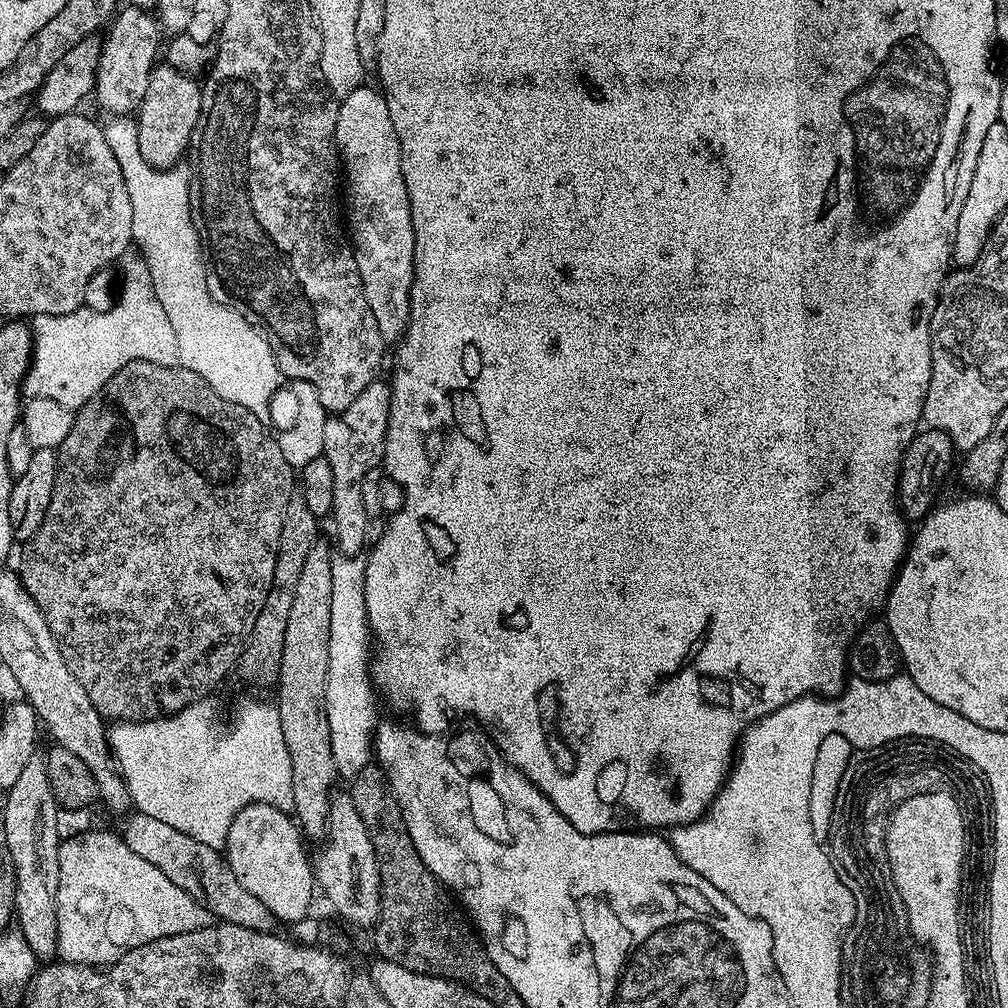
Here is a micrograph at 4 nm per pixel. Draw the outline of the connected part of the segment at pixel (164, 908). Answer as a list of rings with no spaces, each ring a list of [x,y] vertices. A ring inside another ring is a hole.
[[[89,830],[80,836],[61,839],[58,850],[58,946],[61,961],[85,966],[107,966],[130,950],[163,936],[186,934],[190,930],[206,928],[214,917],[197,897],[186,894],[158,866],[150,866],[146,858],[138,858],[126,847],[115,831]]]

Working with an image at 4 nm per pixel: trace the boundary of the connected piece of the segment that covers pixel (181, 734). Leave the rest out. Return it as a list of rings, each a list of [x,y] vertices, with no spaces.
[[[201,698],[187,704],[180,712],[157,716],[154,720],[138,720],[135,722],[116,722],[108,732],[108,746],[114,757],[124,785],[128,788],[128,799],[135,811],[150,814],[150,818],[158,818],[158,822],[166,822],[166,826],[174,826],[174,830],[182,830],[182,834],[190,834],[198,842],[217,850],[223,849],[228,843],[230,826],[234,818],[243,808],[251,804],[274,804],[278,810],[291,813],[294,809],[294,786],[290,770],[290,750],[286,750],[286,738],[282,738],[282,718],[278,714],[275,703],[264,700],[244,700],[232,712],[232,721],[223,724],[220,721],[220,708],[212,698]]]

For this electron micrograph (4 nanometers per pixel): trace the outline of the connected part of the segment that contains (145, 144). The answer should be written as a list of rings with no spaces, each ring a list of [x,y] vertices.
[[[167,62],[155,65],[146,82],[146,94],[135,113],[138,130],[138,150],[142,150],[142,158],[150,162],[152,168],[174,168],[185,159],[189,151],[194,126],[198,122],[198,114],[202,110],[201,81],[194,76],[182,74]]]

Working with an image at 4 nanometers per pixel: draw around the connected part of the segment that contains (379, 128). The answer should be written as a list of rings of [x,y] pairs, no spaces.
[[[362,86],[339,101],[336,150],[342,165],[343,183],[344,180],[348,183],[346,228],[356,254],[362,290],[366,294],[366,303],[374,313],[374,322],[378,322],[385,345],[392,346],[404,337],[410,318],[410,294],[414,282],[414,222],[410,214],[410,198],[406,194],[406,178],[402,178],[398,134],[394,130],[394,122],[390,122],[390,109],[386,106],[384,93],[375,87],[368,87]]]

